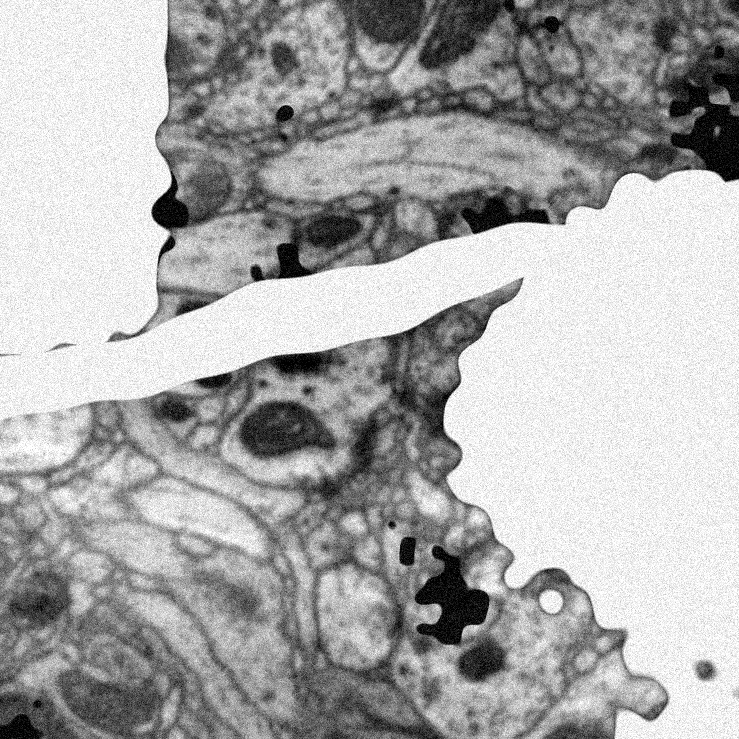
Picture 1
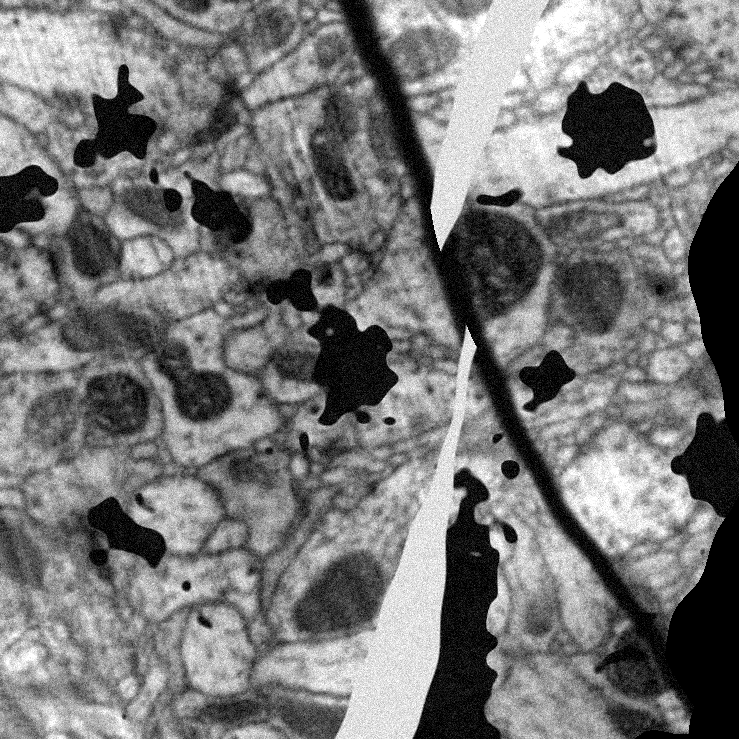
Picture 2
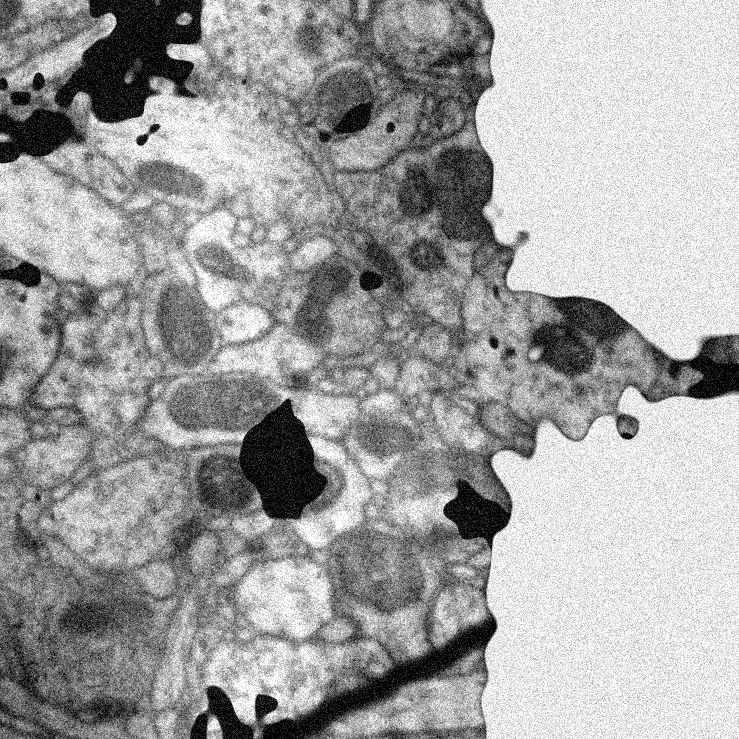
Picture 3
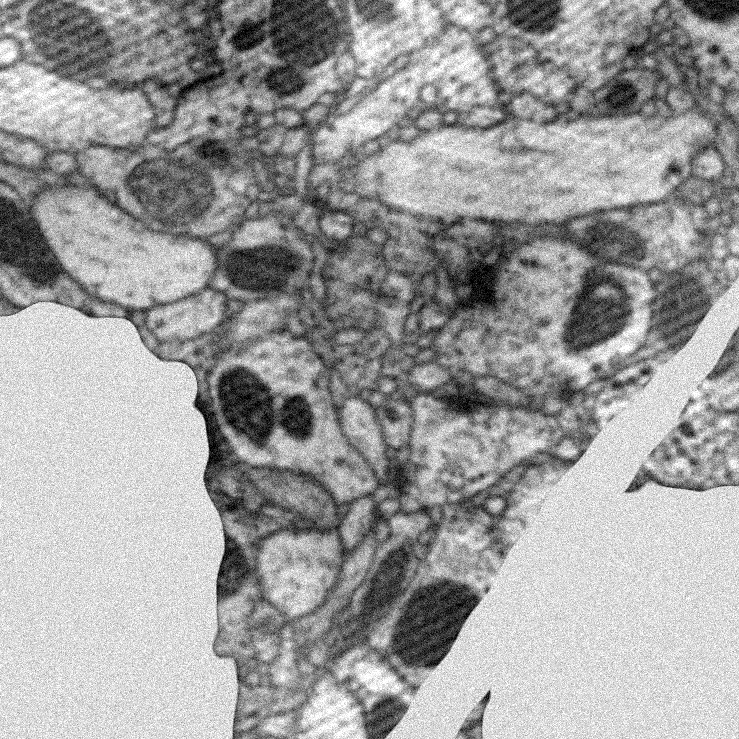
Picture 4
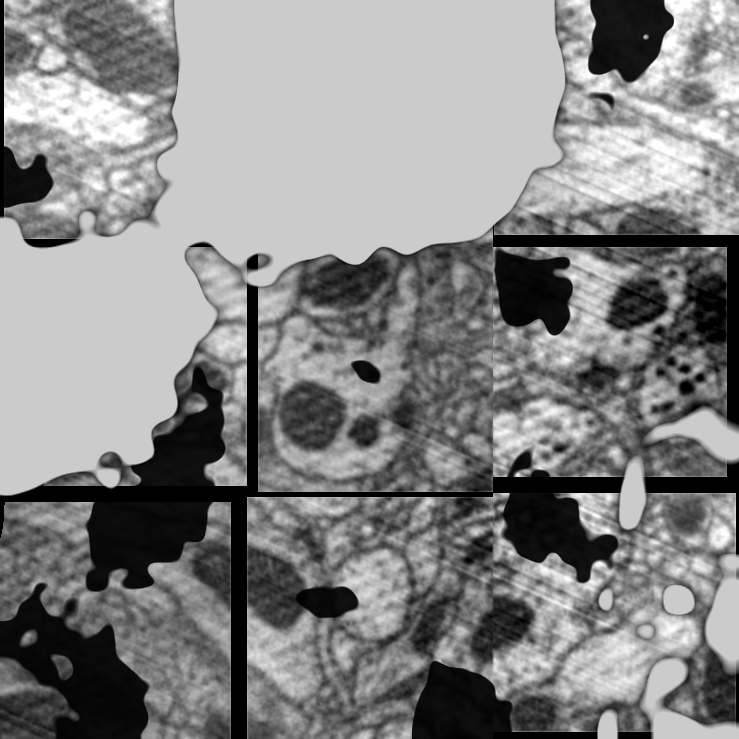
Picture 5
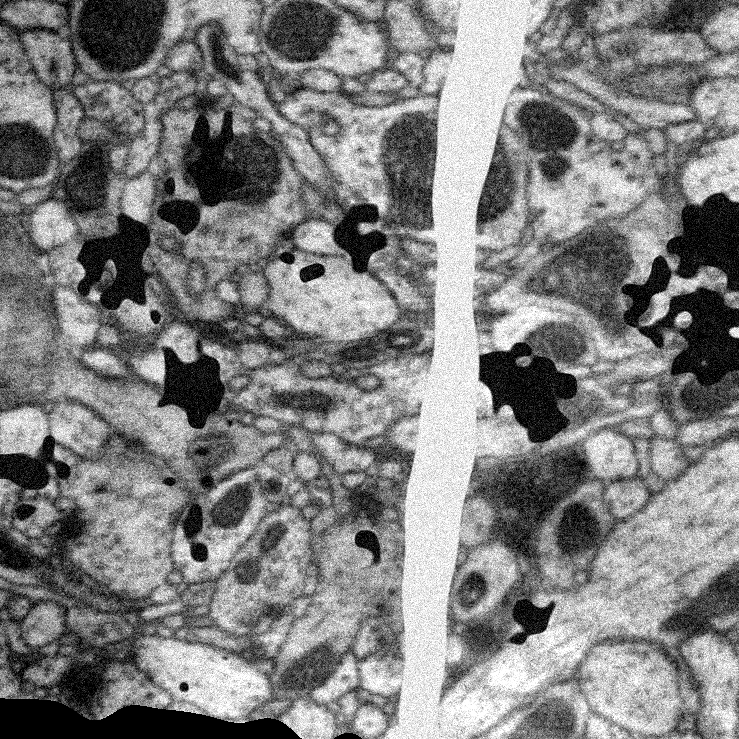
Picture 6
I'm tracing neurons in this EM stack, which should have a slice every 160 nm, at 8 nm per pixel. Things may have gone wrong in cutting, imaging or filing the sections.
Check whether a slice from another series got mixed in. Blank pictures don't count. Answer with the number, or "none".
6

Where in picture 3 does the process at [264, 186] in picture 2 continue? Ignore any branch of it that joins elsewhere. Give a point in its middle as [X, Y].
[313, 250]

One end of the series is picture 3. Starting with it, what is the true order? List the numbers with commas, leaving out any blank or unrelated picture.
3, 2, 4, 5, 1

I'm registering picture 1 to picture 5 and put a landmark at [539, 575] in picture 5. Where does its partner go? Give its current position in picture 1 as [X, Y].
[514, 618]

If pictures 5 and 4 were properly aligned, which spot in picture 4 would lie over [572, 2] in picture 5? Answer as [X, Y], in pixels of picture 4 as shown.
[524, 0]

